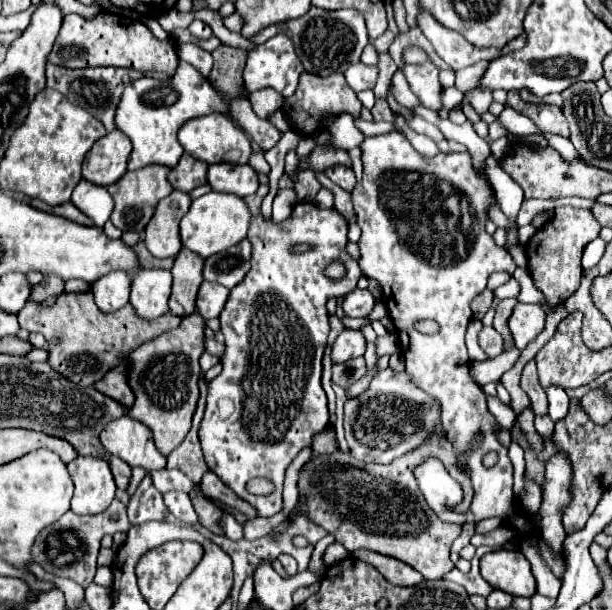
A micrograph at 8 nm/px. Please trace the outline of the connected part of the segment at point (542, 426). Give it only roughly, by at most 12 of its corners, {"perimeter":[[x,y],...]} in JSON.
{"perimeter":[[547,414],[535,416],[535,430],[551,436],[555,422]]}

